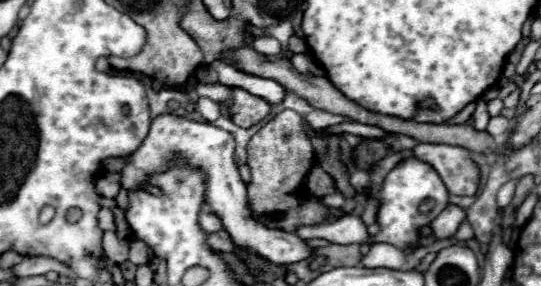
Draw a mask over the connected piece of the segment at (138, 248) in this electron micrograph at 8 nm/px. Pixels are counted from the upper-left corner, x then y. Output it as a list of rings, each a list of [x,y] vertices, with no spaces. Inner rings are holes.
[[[140,239],[132,241],[132,245],[130,245],[130,261],[134,265],[144,265],[150,259],[152,259],[152,249],[144,241],[140,241]]]

